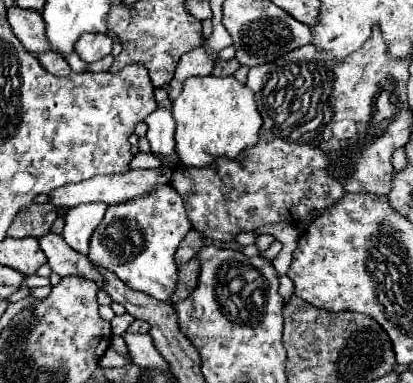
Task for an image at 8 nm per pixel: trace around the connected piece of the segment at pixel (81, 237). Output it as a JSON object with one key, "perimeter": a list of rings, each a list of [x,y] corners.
{"perimeter":[[[88,203],[88,205],[78,205],[78,207],[68,209],[68,213],[64,215],[66,225],[62,231],[64,241],[78,253],[86,255],[90,237],[96,231],[96,227],[100,225],[100,221],[104,219],[106,209],[108,209],[108,205],[104,205],[104,203]]]}

